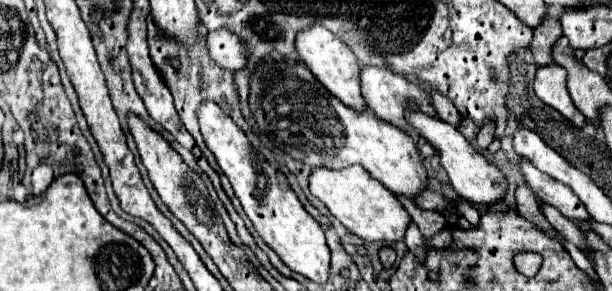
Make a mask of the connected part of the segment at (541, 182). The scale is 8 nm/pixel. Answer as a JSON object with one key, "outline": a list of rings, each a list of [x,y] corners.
{"outline":[[[528,160],[520,162],[520,172],[522,172],[526,184],[534,190],[534,194],[540,200],[544,200],[546,204],[560,210],[562,216],[576,220],[576,222],[590,222],[592,220],[592,216],[588,214],[588,210],[584,208],[580,198],[572,192],[572,188],[568,188],[566,184],[562,184],[558,180],[552,180],[548,174],[542,174]]]}

